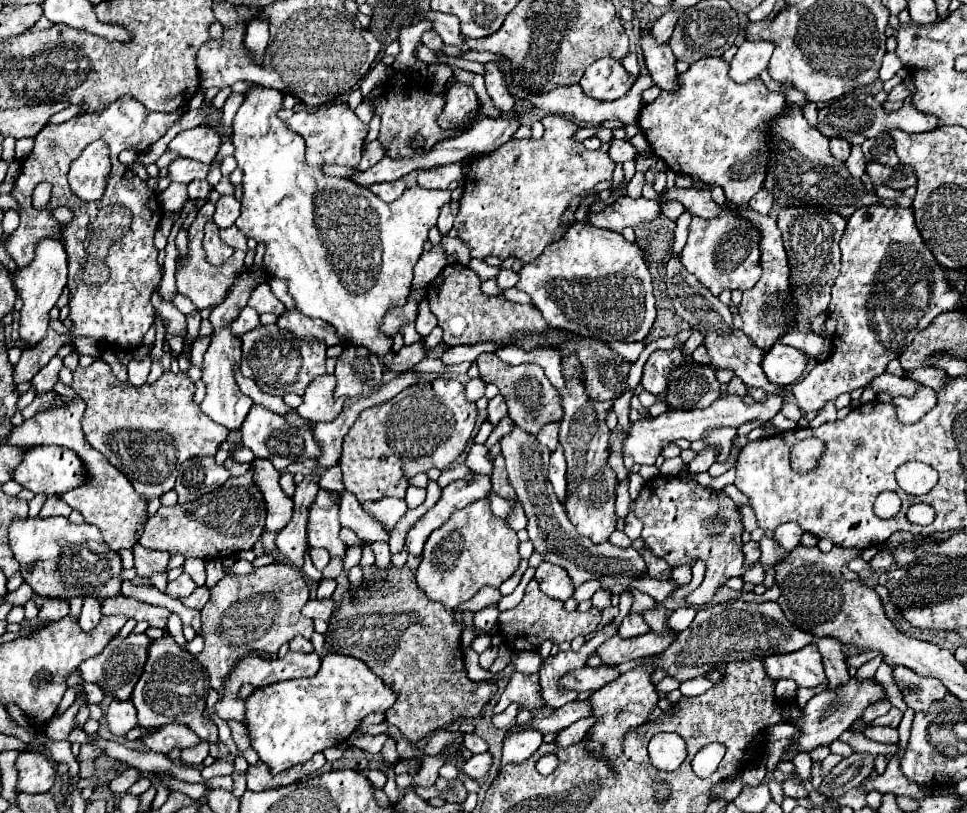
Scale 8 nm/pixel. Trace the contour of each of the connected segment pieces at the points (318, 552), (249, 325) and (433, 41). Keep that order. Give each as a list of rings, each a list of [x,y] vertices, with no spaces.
[[[310,548],[310,558],[318,570],[324,570],[330,560],[330,554],[324,548]]]
[[[246,306],[246,308],[240,312],[240,316],[230,324],[230,330],[232,330],[234,336],[242,336],[244,332],[254,330],[256,326],[260,326],[260,322],[258,322],[258,312],[254,312],[254,308],[248,308],[248,306]]]
[[[427,30],[421,37],[421,42],[423,45],[427,46],[434,52],[443,53],[442,44],[443,41],[440,36],[434,30]]]

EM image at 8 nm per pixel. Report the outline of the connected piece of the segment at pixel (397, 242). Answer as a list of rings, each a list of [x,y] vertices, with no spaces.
[[[252,84],[244,92],[244,102],[242,102],[240,110],[234,116],[234,132],[232,132],[232,142],[234,142],[234,148],[236,148],[234,158],[238,160],[238,168],[242,168],[242,172],[244,172],[244,180],[242,180],[242,188],[244,188],[242,214],[236,220],[236,226],[242,230],[244,236],[266,244],[266,254],[264,254],[266,270],[276,278],[286,278],[288,280],[288,294],[294,298],[296,308],[302,314],[306,314],[310,318],[326,320],[328,324],[332,324],[336,328],[338,336],[342,336],[342,342],[358,344],[362,348],[368,348],[370,354],[374,354],[378,358],[384,358],[392,348],[392,336],[382,334],[382,330],[380,330],[382,320],[384,320],[386,312],[390,312],[390,308],[402,308],[406,304],[406,296],[410,294],[414,264],[418,262],[418,258],[422,254],[422,246],[424,246],[424,240],[428,238],[428,230],[436,224],[440,206],[450,202],[450,190],[426,190],[426,188],[414,186],[414,188],[404,190],[404,194],[398,200],[394,200],[392,204],[386,204],[384,200],[374,196],[364,186],[358,186],[358,184],[354,184],[350,180],[344,180],[344,178],[326,178],[326,176],[320,174],[318,168],[308,168],[308,164],[304,162],[304,140],[296,132],[286,128],[286,124],[278,118],[280,108],[282,108],[282,94],[278,90],[268,90],[268,88]]]

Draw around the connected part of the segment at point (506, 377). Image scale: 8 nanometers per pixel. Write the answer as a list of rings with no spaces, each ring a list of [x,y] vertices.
[[[480,354],[476,364],[480,366],[480,376],[484,378],[484,382],[492,382],[500,388],[500,394],[508,404],[514,424],[518,424],[528,434],[536,436],[542,430],[542,426],[562,418],[562,398],[538,364],[508,366],[496,354]]]

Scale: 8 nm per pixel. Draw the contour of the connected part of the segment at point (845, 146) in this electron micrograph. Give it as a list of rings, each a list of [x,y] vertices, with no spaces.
[[[832,138],[830,140],[830,152],[832,152],[834,158],[844,162],[848,158],[848,154],[850,154],[850,144],[846,140],[842,140],[842,138]]]

